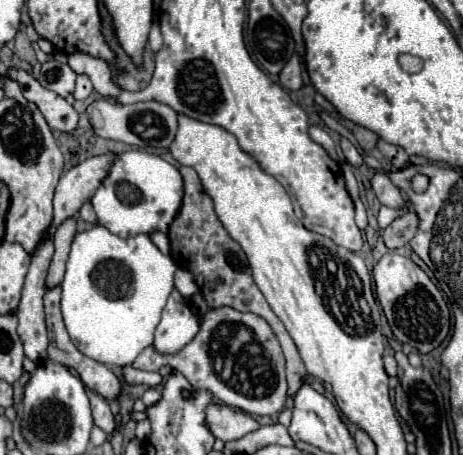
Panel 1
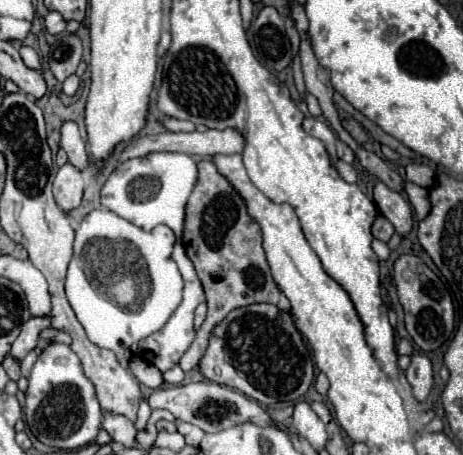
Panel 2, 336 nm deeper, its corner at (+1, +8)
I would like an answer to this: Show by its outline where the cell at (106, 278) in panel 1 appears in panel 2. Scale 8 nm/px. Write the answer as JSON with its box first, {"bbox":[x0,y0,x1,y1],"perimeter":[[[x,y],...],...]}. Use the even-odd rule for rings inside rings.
{"bbox":[65,208,183,364],"perimeter":[[[107,208],[89,212],[75,232],[73,258],[65,282],[67,300],[89,340],[115,352],[121,364],[127,364],[135,356],[139,340],[163,328],[171,312],[181,304],[183,278],[171,258],[173,244],[175,234],[171,228],[161,224],[145,232]]]}

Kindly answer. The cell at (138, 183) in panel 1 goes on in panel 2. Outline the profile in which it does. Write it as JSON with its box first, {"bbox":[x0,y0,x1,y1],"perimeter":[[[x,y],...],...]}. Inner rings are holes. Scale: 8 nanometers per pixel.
{"bbox":[101,152,197,234],"perimeter":[[[153,152],[141,158],[121,162],[101,188],[101,204],[133,222],[135,226],[151,232],[157,226],[171,226],[175,234],[184,227],[187,198],[197,182],[197,162],[179,152]]]}

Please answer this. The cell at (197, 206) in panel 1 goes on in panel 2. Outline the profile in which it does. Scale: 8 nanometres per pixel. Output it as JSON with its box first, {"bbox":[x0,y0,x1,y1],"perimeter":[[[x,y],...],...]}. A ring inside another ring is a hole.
{"bbox":[179,160,289,372],"perimeter":[[[201,160],[197,166],[199,166],[199,180],[187,202],[183,244],[203,284],[209,312],[205,322],[197,330],[197,336],[191,348],[181,358],[179,366],[185,372],[193,370],[199,364],[215,324],[219,324],[233,308],[249,306],[255,302],[269,302],[281,308],[283,312],[289,310],[287,296],[283,296],[283,292],[277,288],[271,276],[271,270],[261,246],[261,230],[257,222],[247,214],[245,200],[231,186],[231,182],[223,174],[219,174],[213,160]]]}

